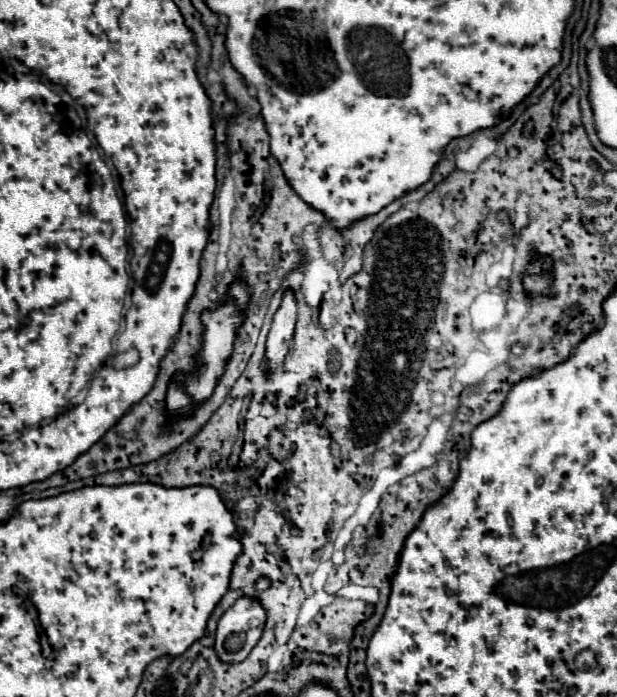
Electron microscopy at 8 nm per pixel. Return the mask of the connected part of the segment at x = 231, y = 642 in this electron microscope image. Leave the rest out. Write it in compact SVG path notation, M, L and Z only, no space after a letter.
M238 599L218 621L214 651L220 661L240 663L258 643L264 629L266 613L256 599Z

